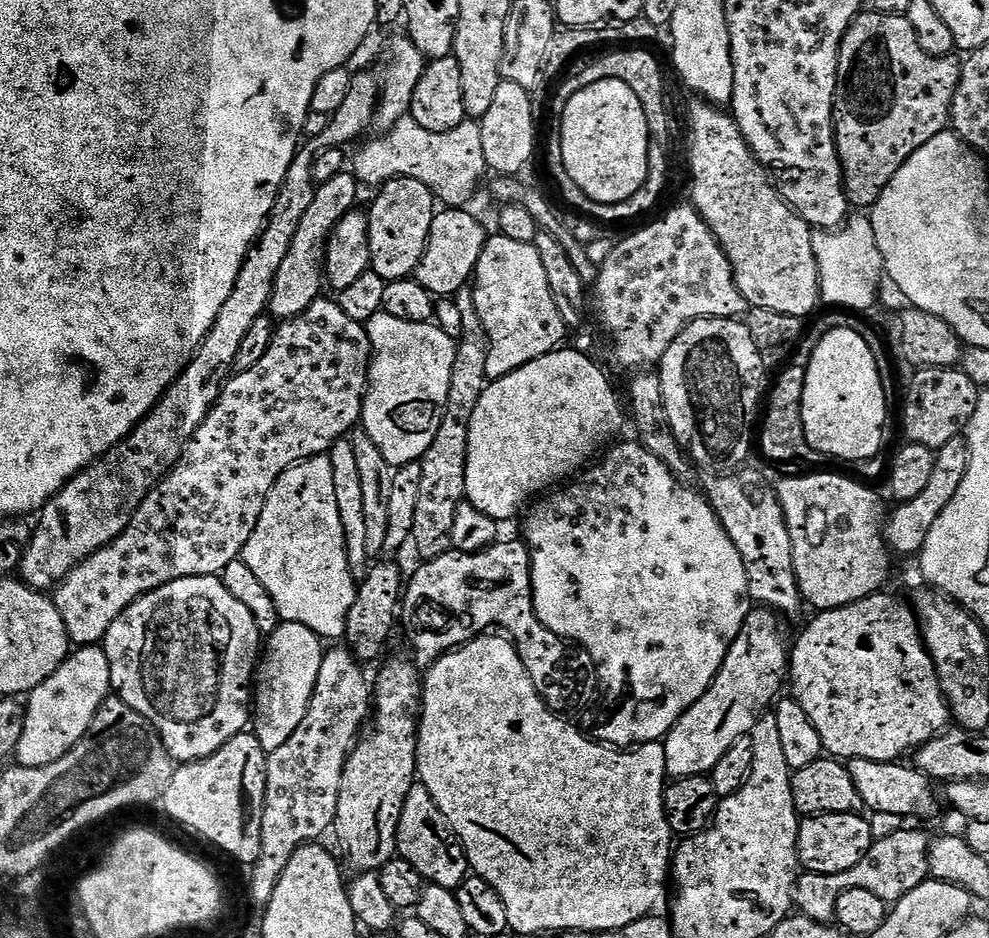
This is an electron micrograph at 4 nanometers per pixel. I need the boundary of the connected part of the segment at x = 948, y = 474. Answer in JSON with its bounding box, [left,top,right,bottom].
[886,435,968,556]

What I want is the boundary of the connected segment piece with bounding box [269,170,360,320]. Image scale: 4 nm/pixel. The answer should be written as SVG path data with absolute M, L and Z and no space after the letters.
M350 170L342 171L324 184L317 185L309 209L302 214L298 231L290 244L289 253L286 254L281 269L275 275L275 288L269 304L269 313L275 319L292 319L304 313L316 299L321 297L320 290L324 288L325 277L325 250L328 248L329 234L333 232L334 226L342 217L355 209L358 190L360 190L360 183Z

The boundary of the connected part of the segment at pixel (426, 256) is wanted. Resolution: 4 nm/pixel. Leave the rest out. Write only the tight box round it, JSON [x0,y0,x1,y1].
[414,207,489,298]

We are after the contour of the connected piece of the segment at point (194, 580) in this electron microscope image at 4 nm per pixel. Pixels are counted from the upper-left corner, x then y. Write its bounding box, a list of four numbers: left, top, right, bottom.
[102,576,262,764]

